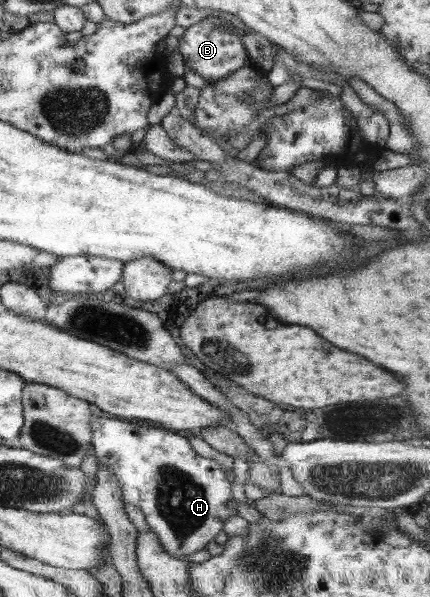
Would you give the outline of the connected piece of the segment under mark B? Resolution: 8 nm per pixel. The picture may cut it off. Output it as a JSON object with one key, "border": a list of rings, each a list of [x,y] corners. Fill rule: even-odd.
{"border":[[[205,17],[203,21],[195,23],[195,25],[191,25],[185,30],[183,36],[177,39],[177,48],[183,56],[185,67],[199,73],[205,81],[213,82],[217,79],[226,78],[229,74],[248,65],[250,57],[247,55],[241,37],[240,30],[232,25],[223,24],[220,17]]]}

